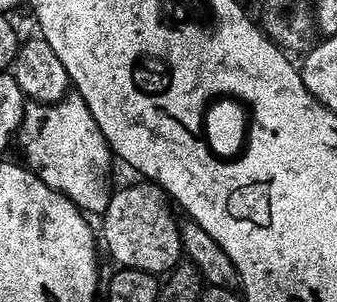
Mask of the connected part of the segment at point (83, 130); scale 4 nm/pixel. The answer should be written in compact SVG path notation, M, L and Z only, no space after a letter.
M74 90L69 91L56 104L29 103L20 123L18 144L24 151L23 163L34 175L42 178L46 186L58 190L85 214L102 214L110 202L112 192L108 188L108 167L114 164L102 130L90 114L90 106Z

